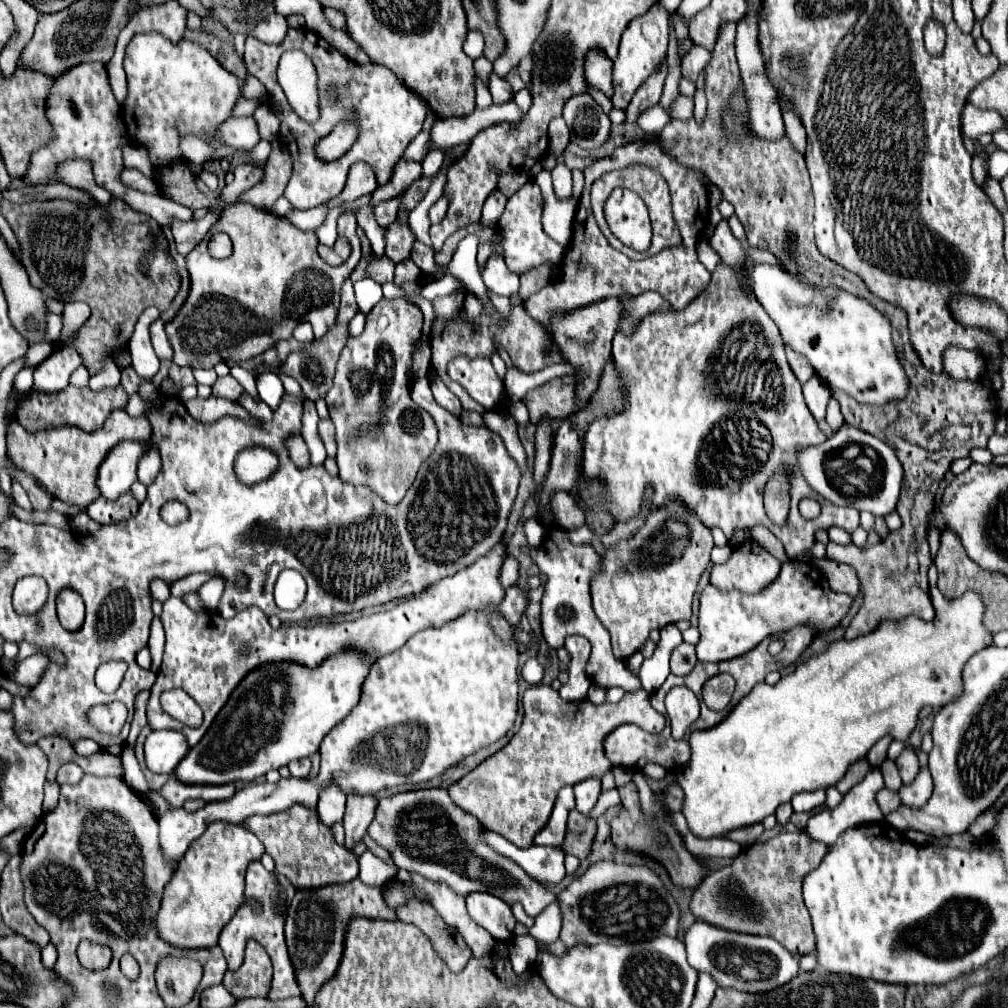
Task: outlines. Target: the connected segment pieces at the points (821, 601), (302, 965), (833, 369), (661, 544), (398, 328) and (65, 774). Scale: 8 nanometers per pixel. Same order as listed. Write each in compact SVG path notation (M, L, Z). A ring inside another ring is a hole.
M802 560L784 562L774 584L768 584L768 588L762 588L756 594L724 592L714 584L708 584L700 594L700 640L696 644L696 656L700 662L732 660L754 650L764 638L790 632L796 626L810 626L814 636L826 634L848 614L852 602L852 596L834 592L812 562Z
M358 878L346 884L332 884L318 890L298 890L292 904L286 912L286 944L290 952L290 960L296 972L296 980L300 984L302 998L306 1004L314 1002L314 996L320 984L328 982L338 968L346 924L354 916L364 918L382 918L396 920L394 908L390 908L380 892L380 888L372 888L362 884Z
M754 264L752 284L754 284L756 298L760 300L768 316L776 322L784 344L796 354L804 356L826 384L846 392L860 404L884 406L890 402L904 400L910 388L910 380L906 376L898 350L892 342L894 328L890 320L878 308L874 308L868 300L852 296L850 292L844 292L842 288L828 286L820 290L816 284L802 284L798 276L792 276L788 274L788 270L780 266L770 266L770 264Z
M676 500L656 508L632 540L606 550L602 572L592 580L592 604L598 620L612 636L614 656L630 658L648 640L652 628L690 620L696 584L710 562L712 532Z
M404 298L382 300L366 314L364 332L356 338L348 338L342 348L338 370L334 376L334 386L326 394L330 418L336 426L336 442L338 442L338 468L340 478L354 486L368 486L376 494L380 494L388 504L398 504L410 484L416 478L422 462L432 454L438 430L432 416L416 406L410 398L410 354L416 338L422 332L422 310Z
M64 764L60 770L58 770L58 784L78 784L82 780L84 772L78 764Z

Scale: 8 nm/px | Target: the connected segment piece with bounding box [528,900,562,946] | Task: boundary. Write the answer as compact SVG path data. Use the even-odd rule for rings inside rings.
M556 900L552 906L548 906L548 908L534 920L534 926L532 926L528 932L530 932L530 936L532 936L538 944L550 946L552 942L558 940L560 928L562 928L562 912L560 912L560 904L558 904L558 900ZM546 932L552 936L552 938L548 938L550 944L546 944Z

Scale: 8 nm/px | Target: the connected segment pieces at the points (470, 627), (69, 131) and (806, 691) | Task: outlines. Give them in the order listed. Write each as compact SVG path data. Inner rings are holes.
M466 612L464 616L444 624L442 628L428 628L414 634L400 650L378 658L362 688L360 702L356 708L328 732L322 740L320 774L316 778L280 778L280 782L270 784L250 784L240 788L230 800L208 802L196 812L186 812L184 808L166 812L160 818L160 846L166 860L180 860L188 850L190 842L196 840L210 822L224 820L232 824L242 824L254 814L274 814L292 808L292 804L304 804L306 808L316 808L318 796L330 784L340 786L344 794L376 794L378 790L400 786L400 784L420 784L434 776L440 776L446 768L460 762L464 756L502 738L516 720L518 710L518 650L516 632L510 642L500 642L490 630L484 612Z
M100 62L78 64L74 68L68 68L68 72L54 76L52 88L46 96L46 116L48 122L52 124L54 136L46 146L42 146L30 156L28 172L22 176L22 180L28 186L44 186L44 184L60 182L58 166L66 160L82 158L92 164L94 180L98 186L106 188L110 194L114 194L114 198L124 198L124 202L128 202L134 210L152 216L154 220L158 220L158 224L168 226L168 220L172 216L180 220L192 220L190 208L162 196L140 194L138 190L128 188L120 182L120 172L124 170L122 146L128 144L128 136L126 136L126 126L120 120L120 104L116 102L110 90L104 64Z
M934 586L930 588L930 598L932 598L932 604L934 604L934 610L936 610L936 618L932 622L924 622L924 620L918 620L916 616L908 616L904 622L900 624L894 624L894 622L882 622L880 628L876 628L876 632L868 634L868 636L860 636L856 640L838 640L834 642L826 652L806 660L804 664L800 664L792 674L788 676L782 676L778 684L774 686L768 686L768 684L758 684L754 686L754 690L744 696L734 708L732 712L726 716L726 720L722 720L716 728L708 728L708 730L696 730L690 734L690 760L688 764L680 770L678 774L678 782L684 790L684 802L682 802L682 814L686 816L688 820L688 826L690 830L694 832L694 836L698 838L724 838L728 836L732 830L738 830L738 828L746 828L746 826L752 826L756 822L762 822L766 816L774 814L774 810L784 804L784 802L790 802L790 798L802 790L816 790L816 788L828 788L832 784L836 784L836 780L840 780L844 776L844 772L848 770L848 766L852 762L856 762L858 758L866 756L868 750L884 736L884 734L892 734L894 740L902 740L908 744L908 736L910 732L914 730L916 726L916 720L918 720L918 712L922 706L930 704L930 706L936 706L936 708L942 708L942 704L948 704L952 702L954 698L960 696L962 692L962 668L966 664L966 660L970 660L978 650L986 648L992 644L992 636L990 632L984 628L982 624L982 614L984 614L984 606L982 606L982 600L976 592L966 592L964 596L956 598L956 600L946 600L940 590Z

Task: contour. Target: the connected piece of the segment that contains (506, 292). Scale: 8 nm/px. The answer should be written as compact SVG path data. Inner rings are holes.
M492 254L482 270L482 278L484 284L502 296L512 296L514 292L518 292L518 274L508 272L504 258L500 254Z

